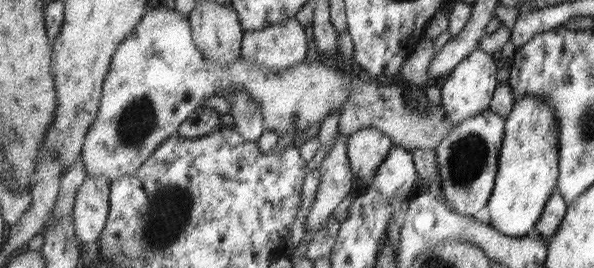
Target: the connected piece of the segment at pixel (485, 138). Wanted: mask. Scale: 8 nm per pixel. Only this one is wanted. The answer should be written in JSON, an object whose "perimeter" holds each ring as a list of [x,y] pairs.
{"perimeter":[[[493,110],[469,118],[443,139],[437,147],[437,160],[442,172],[441,195],[448,205],[460,215],[473,217],[483,207],[488,207],[498,175],[498,159],[504,141],[506,119]]]}

